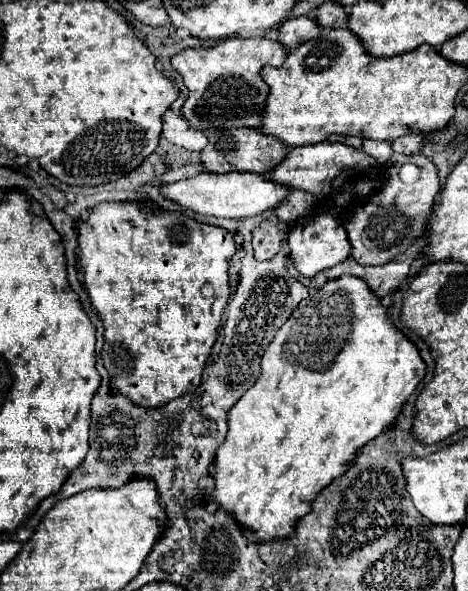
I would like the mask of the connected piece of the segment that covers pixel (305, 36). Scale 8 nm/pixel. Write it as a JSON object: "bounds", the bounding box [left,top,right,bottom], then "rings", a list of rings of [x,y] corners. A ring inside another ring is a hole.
{"bounds":[278,16,320,52],"rings":[[[300,16],[300,18],[288,18],[282,22],[278,30],[278,42],[290,52],[298,48],[306,40],[314,40],[320,34],[320,26],[316,24],[314,18]]]}

